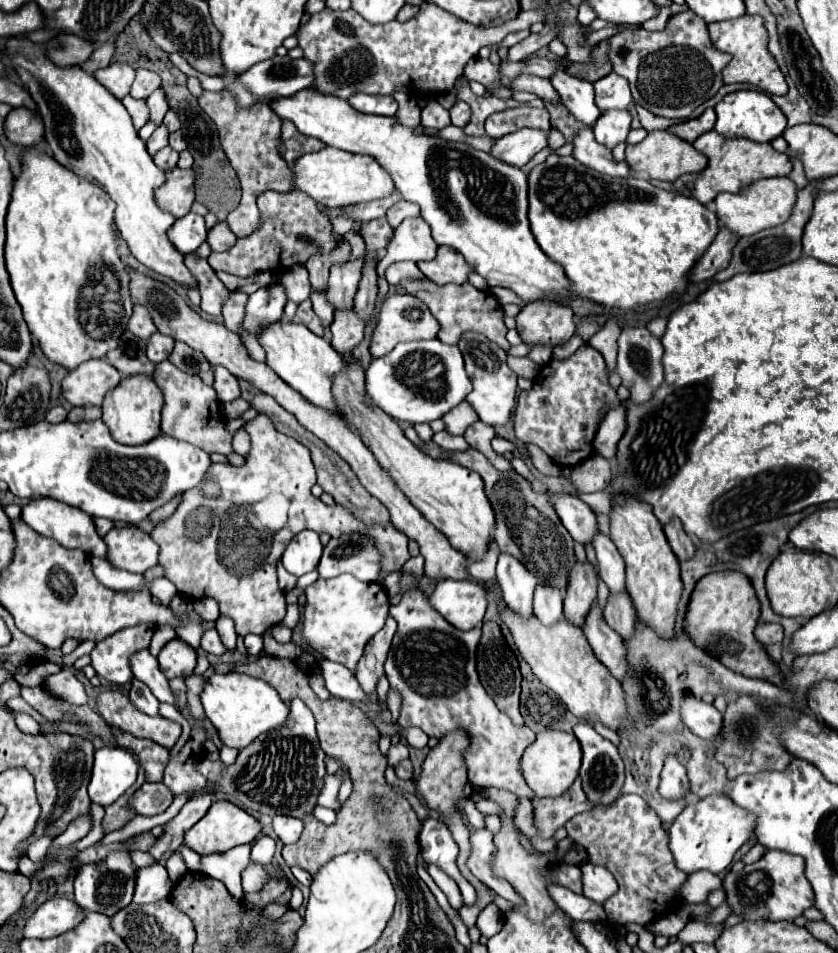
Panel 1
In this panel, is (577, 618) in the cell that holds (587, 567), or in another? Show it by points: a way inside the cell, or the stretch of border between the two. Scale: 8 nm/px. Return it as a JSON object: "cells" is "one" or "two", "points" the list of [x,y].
{"cells":"one","points":[[579,578]]}

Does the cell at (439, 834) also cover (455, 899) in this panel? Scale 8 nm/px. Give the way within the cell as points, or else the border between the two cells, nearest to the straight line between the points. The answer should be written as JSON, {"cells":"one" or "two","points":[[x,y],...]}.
{"cells":"two","points":[[428,864],[437,865],[441,871],[444,871],[457,883],[463,896],[464,904]]}

